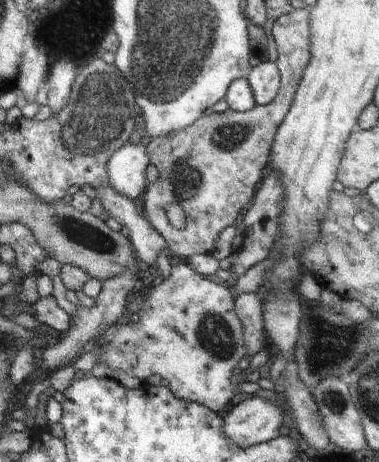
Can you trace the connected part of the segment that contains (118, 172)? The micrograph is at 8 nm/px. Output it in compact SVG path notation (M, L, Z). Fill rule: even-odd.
M127 143L116 149L108 161L108 180L117 193L130 200L140 201L147 184L145 169L150 164L146 148Z

